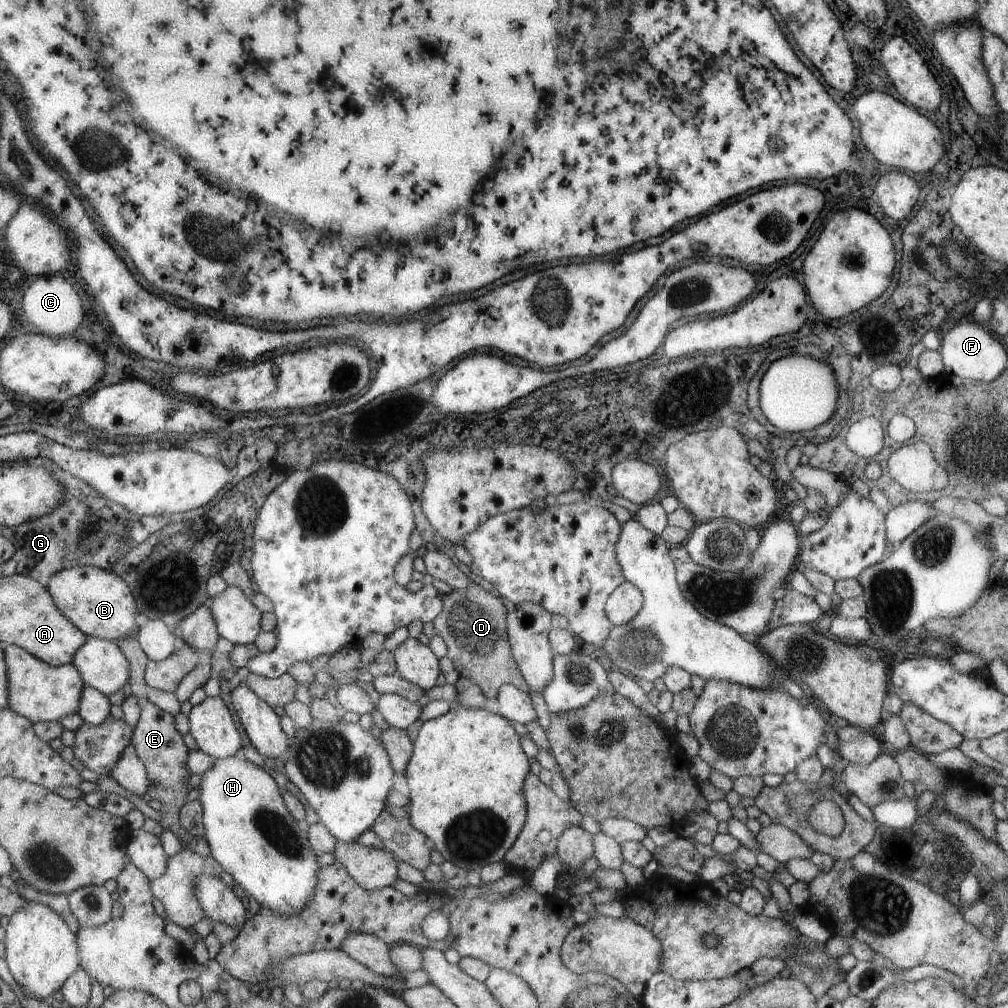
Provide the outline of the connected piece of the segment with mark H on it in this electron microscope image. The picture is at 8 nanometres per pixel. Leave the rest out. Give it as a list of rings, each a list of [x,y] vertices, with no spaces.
[[[240,753],[215,758],[213,766],[199,775],[197,802],[201,804],[203,835],[209,845],[210,855],[247,892],[246,895],[250,895],[260,906],[265,906],[281,916],[299,914],[315,894],[320,866],[317,866],[316,854],[309,846],[308,831],[303,830],[285,808],[273,778],[262,768],[241,757]]]

